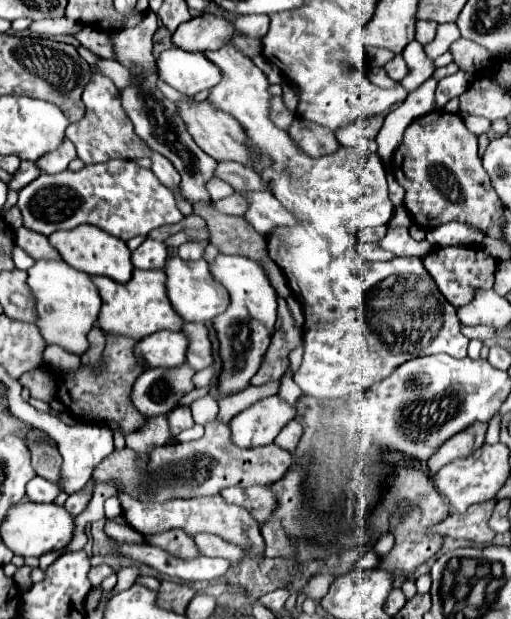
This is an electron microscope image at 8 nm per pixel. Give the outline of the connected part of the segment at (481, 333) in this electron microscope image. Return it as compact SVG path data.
M461 326L461 332L463 332L467 338L477 338L477 340L487 340L487 338L493 338L493 334L495 334L495 330L489 328L489 326L475 326L475 328Z

